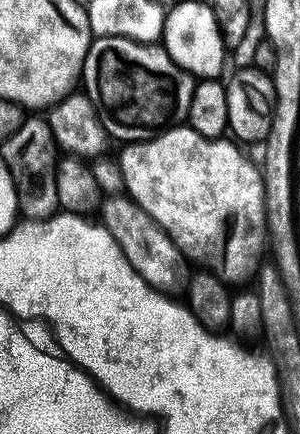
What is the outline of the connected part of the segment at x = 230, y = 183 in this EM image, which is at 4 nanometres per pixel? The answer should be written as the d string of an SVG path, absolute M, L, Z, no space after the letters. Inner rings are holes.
M181 123L176 127L166 128L155 137L149 138L147 141L135 141L124 146L125 149L119 158L119 166L121 169L121 178L124 181L124 190L132 201L139 207L143 207L143 211L147 211L147 215L151 215L151 219L155 219L155 223L159 223L159 227L163 227L163 231L167 231L167 235L175 243L175 247L179 247L182 258L191 260L197 264L202 270L214 273L217 280L222 283L230 283L229 281L245 281L249 276L256 274L259 269L257 265L257 256L261 253L261 248L266 248L263 241L263 231L265 232L265 180L261 177L260 168L255 164L252 165L247 158L241 154L242 146L234 143L225 137L204 137L199 135L199 131L190 129L188 124Z

